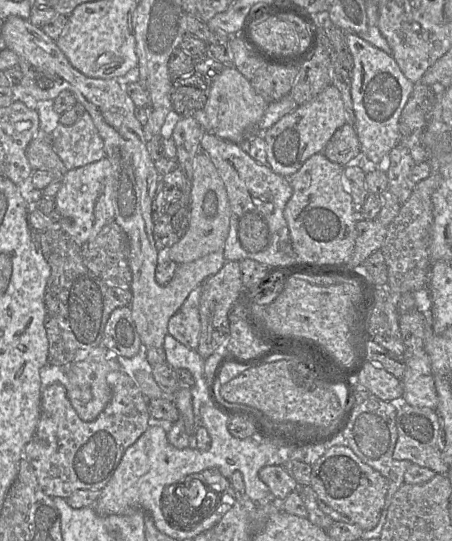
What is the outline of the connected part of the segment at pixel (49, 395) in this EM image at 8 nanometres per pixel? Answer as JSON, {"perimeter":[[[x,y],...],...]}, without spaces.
{"perimeter":[[[120,370],[110,372],[107,381],[112,392],[110,402],[91,422],[78,417],[61,382],[54,382],[42,390],[40,420],[24,447],[24,458],[33,466],[43,492],[51,498],[66,499],[78,490],[101,491],[113,475],[125,450],[150,426],[148,400],[135,380]]]}

